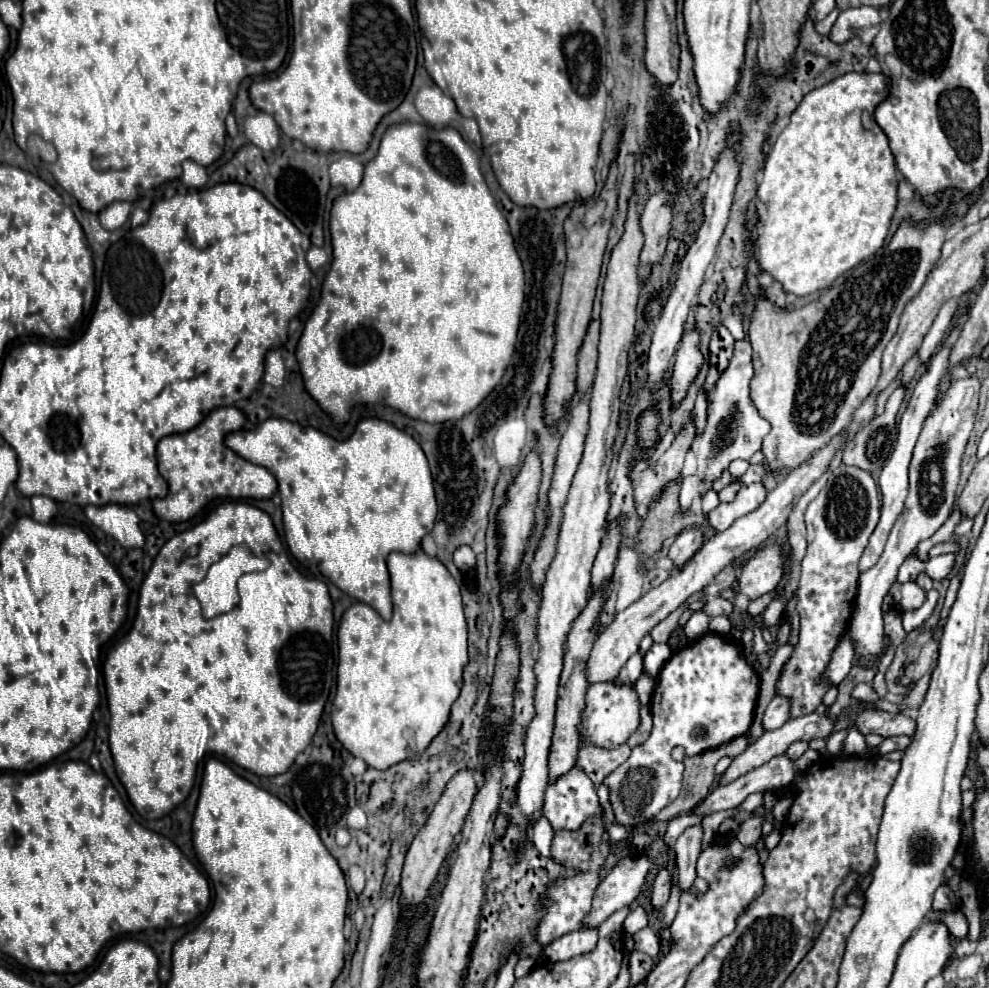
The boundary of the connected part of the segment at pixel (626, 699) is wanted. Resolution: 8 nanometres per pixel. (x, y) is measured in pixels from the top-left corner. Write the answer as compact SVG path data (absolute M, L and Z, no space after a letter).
M613 682L591 684L587 688L587 706L581 722L581 738L595 746L617 748L639 728L639 702L633 686L615 686Z

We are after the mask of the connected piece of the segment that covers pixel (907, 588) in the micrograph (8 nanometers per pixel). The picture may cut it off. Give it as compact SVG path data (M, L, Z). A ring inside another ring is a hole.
M915 582L893 584L889 594L891 594L893 604L899 612L909 612L909 610L919 608L925 602L925 596L927 596L927 592L921 586L917 586Z

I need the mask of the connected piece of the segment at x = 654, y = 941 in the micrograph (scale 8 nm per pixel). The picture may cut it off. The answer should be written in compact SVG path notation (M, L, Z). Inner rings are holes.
M643 928L643 930L635 932L633 942L635 942L635 950L639 950L639 952L645 952L653 958L659 954L659 938L651 928Z

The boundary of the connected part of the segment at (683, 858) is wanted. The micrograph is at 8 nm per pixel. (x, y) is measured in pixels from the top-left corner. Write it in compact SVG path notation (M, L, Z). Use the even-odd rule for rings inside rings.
M701 824L689 826L677 840L675 844L675 860L679 866L679 884L683 892L689 890L689 886L695 880L695 864L697 856L701 852L701 838L703 838L703 828Z

